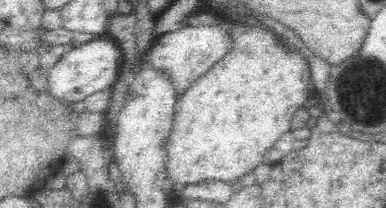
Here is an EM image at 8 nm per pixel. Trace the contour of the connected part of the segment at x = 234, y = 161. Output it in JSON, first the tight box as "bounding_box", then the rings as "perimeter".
{"bounding_box":[165,20,317,187],"perimeter":[[[227,20],[226,22],[230,29],[230,35],[232,35],[232,41],[234,41],[234,45],[231,47],[232,51],[222,61],[218,61],[204,77],[200,77],[196,83],[192,83],[188,87],[188,91],[184,91],[182,95],[179,95],[174,107],[173,128],[165,148],[167,152],[166,178],[170,186],[179,185],[184,187],[186,185],[204,183],[204,181],[224,181],[230,185],[237,186],[237,182],[241,177],[252,173],[258,166],[264,163],[263,160],[267,150],[279,141],[283,134],[292,131],[291,122],[296,114],[296,110],[301,107],[308,97],[312,96],[312,89],[317,91],[310,78],[306,59],[295,48],[290,47],[284,39],[280,39],[270,29],[250,27],[250,25],[238,23],[238,20]]]}

